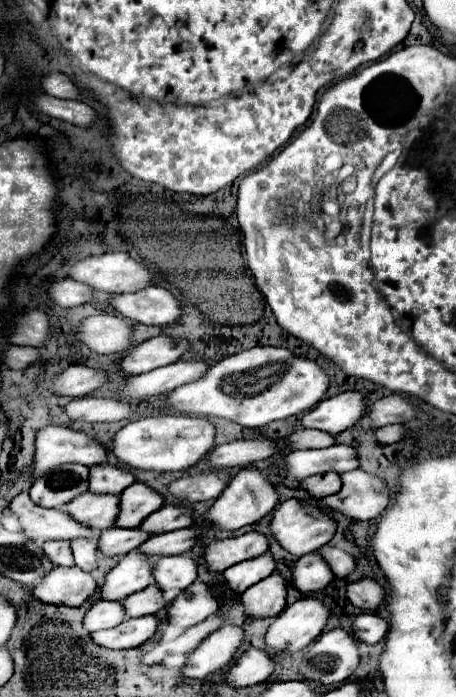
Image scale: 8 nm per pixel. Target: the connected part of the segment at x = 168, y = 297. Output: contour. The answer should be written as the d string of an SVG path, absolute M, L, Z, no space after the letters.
M147 286L137 292L117 294L109 300L109 306L129 320L155 326L177 322L181 314L177 298L161 286Z

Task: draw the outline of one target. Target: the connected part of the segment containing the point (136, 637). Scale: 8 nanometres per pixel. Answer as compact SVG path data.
M141 616L123 620L119 626L109 630L97 630L91 634L91 640L97 646L109 650L123 650L123 648L137 648L147 642L157 628L157 616Z

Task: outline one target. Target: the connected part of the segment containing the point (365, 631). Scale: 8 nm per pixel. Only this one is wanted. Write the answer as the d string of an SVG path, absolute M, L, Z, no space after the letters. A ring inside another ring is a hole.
M357 614L351 618L351 632L359 642L365 644L377 644L385 638L389 630L389 624L377 616L377 614Z

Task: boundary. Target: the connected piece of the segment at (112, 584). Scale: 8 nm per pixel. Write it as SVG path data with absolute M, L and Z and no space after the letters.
M133 550L125 554L119 564L107 572L105 584L101 586L103 600L123 600L129 594L153 584L151 558Z

